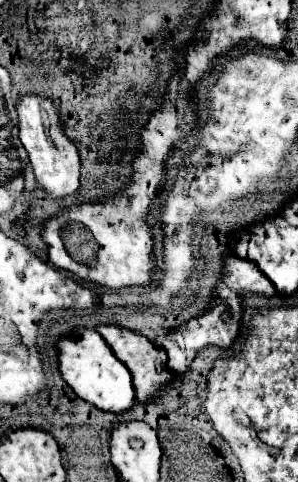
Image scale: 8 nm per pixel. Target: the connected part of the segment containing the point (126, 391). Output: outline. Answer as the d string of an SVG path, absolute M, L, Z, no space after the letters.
M77 331L59 343L59 369L65 383L85 401L109 413L125 413L137 403L129 369L115 359L111 347L97 331Z

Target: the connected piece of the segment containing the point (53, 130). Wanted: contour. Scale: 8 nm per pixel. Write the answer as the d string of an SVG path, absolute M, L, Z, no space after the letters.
M27 95L17 105L19 111L19 139L29 153L31 167L35 171L37 185L51 197L51 199L63 199L69 193L75 193L79 189L79 155L75 145L63 135L61 119L55 109L55 105L49 99Z

